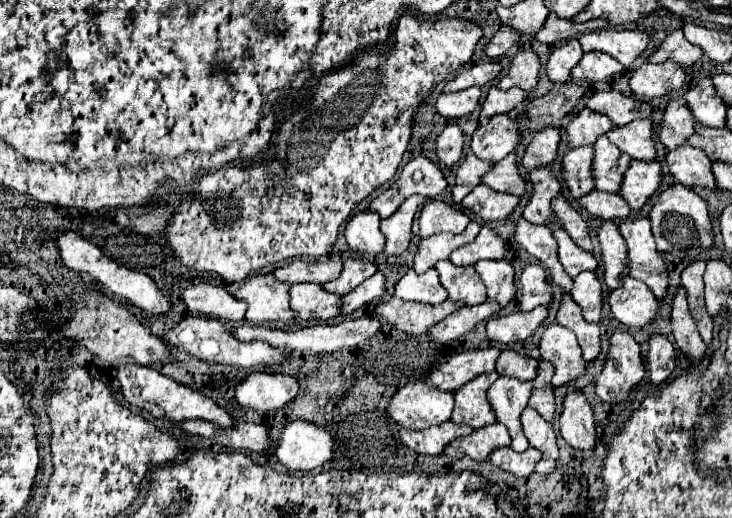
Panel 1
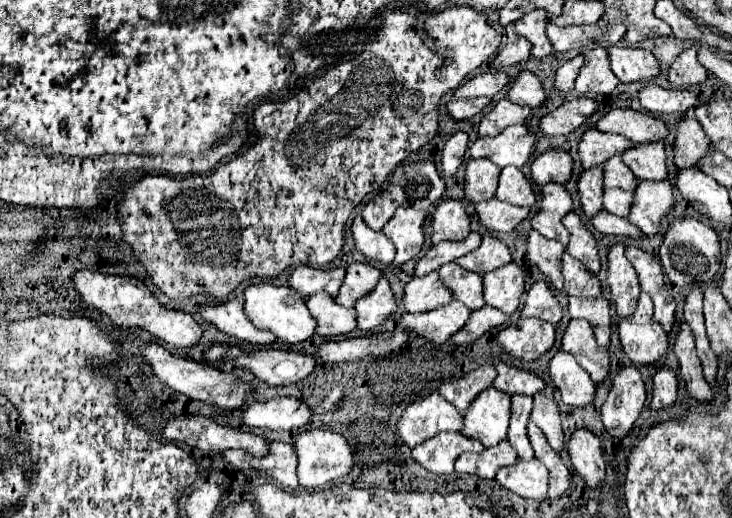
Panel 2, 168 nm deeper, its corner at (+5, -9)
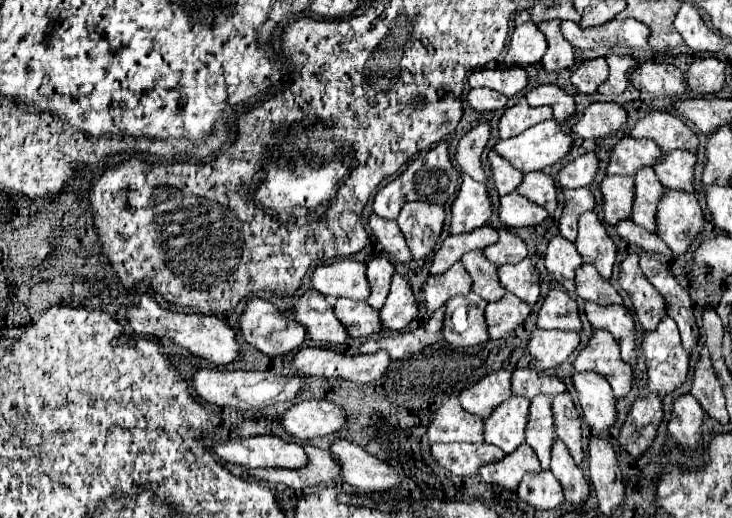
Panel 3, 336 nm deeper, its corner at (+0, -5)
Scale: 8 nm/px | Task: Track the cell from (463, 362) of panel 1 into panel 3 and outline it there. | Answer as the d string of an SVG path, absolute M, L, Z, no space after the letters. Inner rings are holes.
M498 370L482 378L478 384L466 388L460 394L460 402L466 408L466 412L476 414L480 418L488 418L498 404L502 404L512 396L510 378L512 378L512 372Z

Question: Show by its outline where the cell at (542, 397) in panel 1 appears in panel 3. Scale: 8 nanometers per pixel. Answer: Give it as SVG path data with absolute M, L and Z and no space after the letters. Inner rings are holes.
M558 394L554 396L554 422L556 422L556 434L558 438L568 446L572 458L580 466L584 460L584 448L582 448L582 430L580 430L580 416L576 412L576 406L570 398L570 394Z

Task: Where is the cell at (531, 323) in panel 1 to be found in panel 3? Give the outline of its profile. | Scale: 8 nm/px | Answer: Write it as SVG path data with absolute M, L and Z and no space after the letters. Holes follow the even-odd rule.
M536 328L532 332L528 350L538 370L550 370L566 362L568 356L578 348L578 344L580 344L580 336L576 332Z

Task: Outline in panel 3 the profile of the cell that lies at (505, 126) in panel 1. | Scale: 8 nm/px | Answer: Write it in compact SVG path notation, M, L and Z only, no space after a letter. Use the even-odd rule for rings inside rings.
M544 120L514 138L500 140L494 150L528 174L558 164L570 152L572 142L572 136L562 132L554 120Z

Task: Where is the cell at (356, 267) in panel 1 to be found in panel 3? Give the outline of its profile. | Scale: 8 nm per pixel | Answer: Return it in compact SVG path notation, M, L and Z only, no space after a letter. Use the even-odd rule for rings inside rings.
M382 256L372 258L368 262L366 276L368 276L370 288L372 288L368 304L372 304L374 310L380 310L384 306L384 302L386 302L388 292L390 292L390 282L392 282L392 276L394 276L394 266L392 266L390 260L386 260Z

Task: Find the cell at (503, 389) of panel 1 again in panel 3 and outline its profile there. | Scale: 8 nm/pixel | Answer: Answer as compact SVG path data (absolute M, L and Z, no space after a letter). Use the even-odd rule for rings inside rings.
M536 396L530 404L530 424L526 428L526 444L530 444L538 454L542 470L550 470L550 452L554 440L556 432L554 432L552 398Z

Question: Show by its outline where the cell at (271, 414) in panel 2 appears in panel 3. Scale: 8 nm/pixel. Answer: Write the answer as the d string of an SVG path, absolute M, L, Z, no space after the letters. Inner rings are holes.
M306 400L294 404L282 418L282 426L300 440L330 436L346 424L344 408L328 400Z

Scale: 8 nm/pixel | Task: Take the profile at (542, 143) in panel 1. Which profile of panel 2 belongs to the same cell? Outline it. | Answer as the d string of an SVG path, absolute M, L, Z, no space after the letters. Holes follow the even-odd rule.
M549 148L547 152L535 156L531 162L531 178L537 186L547 184L547 182L567 182L571 176L571 166L573 160L565 150Z

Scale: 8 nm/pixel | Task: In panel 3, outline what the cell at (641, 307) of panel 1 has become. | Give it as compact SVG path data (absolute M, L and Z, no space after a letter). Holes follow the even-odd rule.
M666 316L654 332L644 334L642 352L644 352L644 358L646 358L646 366L648 366L648 392L650 394L666 396L666 394L672 394L676 388L680 388L686 382L690 358L688 358L686 350L682 348L678 326L670 316Z

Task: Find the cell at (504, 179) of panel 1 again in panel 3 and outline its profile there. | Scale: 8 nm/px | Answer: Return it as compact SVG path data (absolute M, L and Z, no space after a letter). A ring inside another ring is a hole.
M530 172L524 176L518 194L526 196L528 200L544 206L548 214L552 216L558 208L558 196L556 196L556 182L550 174L546 172Z

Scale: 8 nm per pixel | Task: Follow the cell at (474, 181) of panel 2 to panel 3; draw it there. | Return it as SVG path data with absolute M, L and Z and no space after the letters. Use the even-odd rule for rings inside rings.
M494 150L488 154L488 160L490 160L490 166L492 166L492 174L494 174L498 194L506 196L510 192L516 192L518 186L522 184L524 172L514 168L506 158L498 156Z

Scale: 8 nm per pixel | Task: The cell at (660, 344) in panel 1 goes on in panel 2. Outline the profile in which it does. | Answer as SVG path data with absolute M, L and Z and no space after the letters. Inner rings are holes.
M661 366L653 376L653 400L649 402L649 408L661 410L665 406L671 406L677 400L677 378L671 368Z

